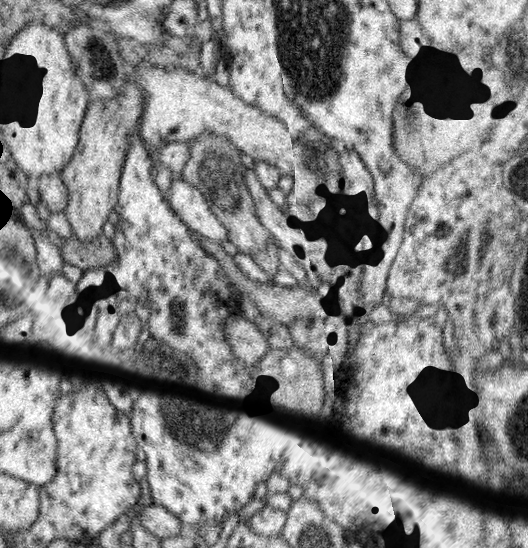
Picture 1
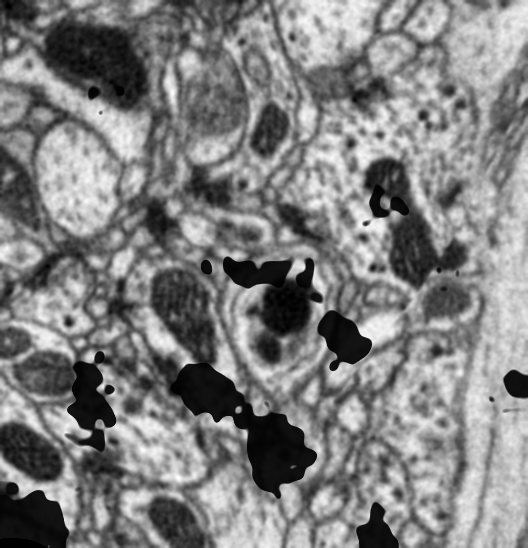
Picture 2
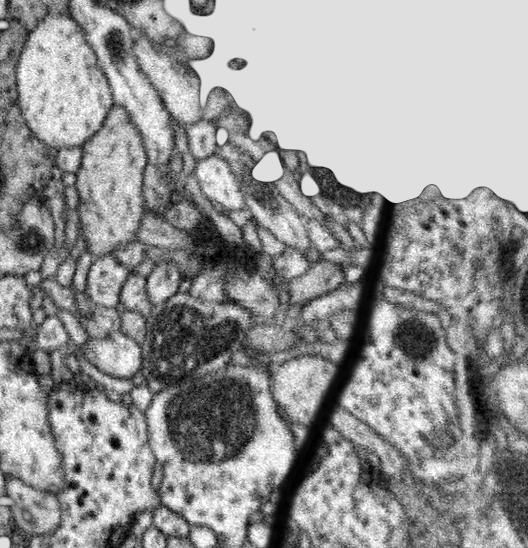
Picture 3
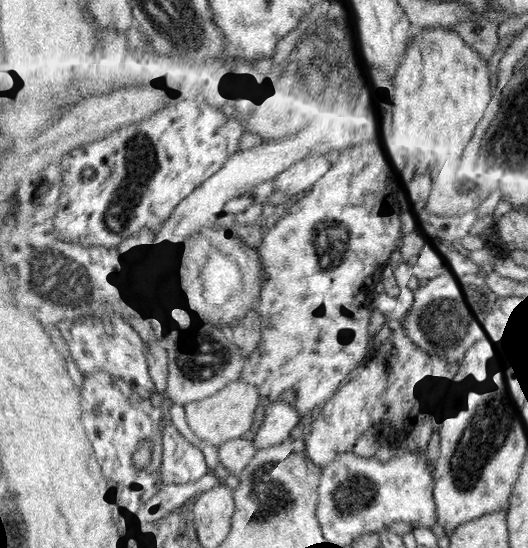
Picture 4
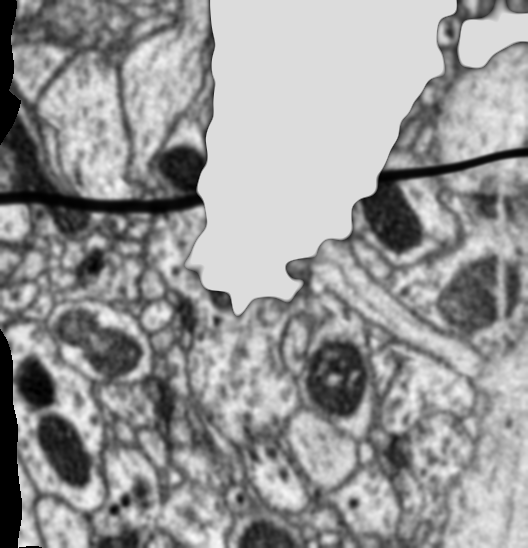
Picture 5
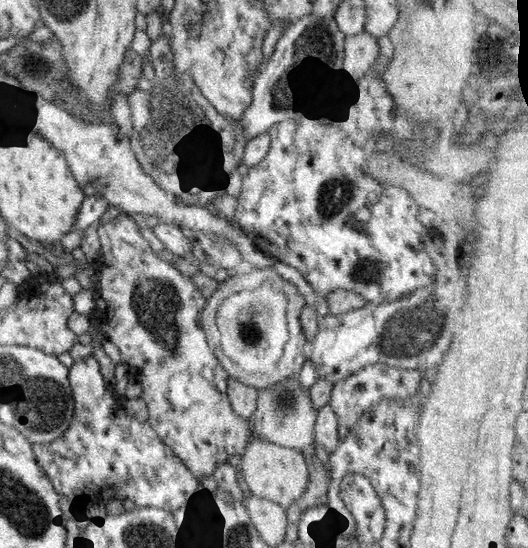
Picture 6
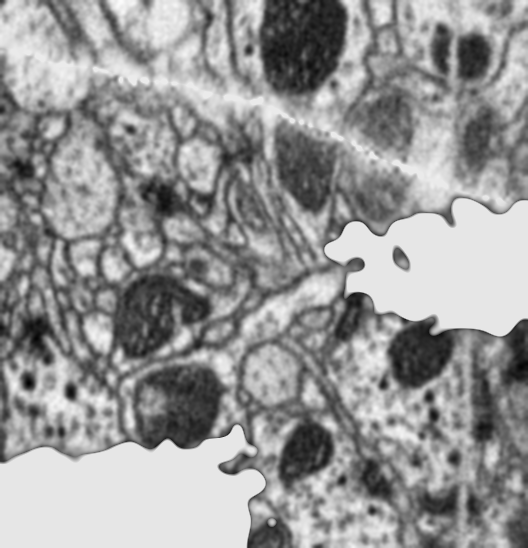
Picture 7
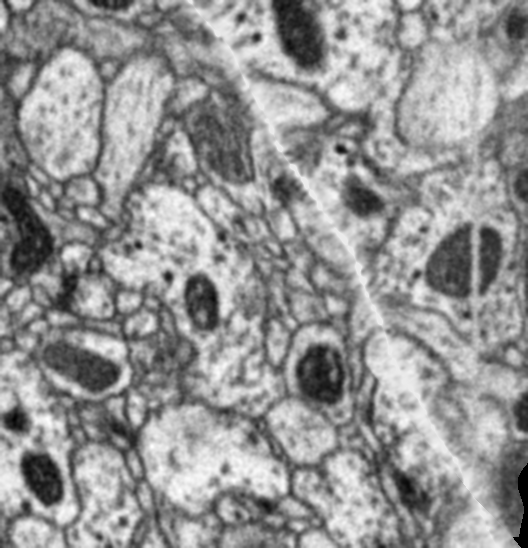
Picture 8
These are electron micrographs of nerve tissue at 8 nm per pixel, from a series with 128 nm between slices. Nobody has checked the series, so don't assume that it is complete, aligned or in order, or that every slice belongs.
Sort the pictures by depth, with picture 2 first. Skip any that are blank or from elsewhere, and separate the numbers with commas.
2, 6, 4, 5, 8, 1, 3, 7

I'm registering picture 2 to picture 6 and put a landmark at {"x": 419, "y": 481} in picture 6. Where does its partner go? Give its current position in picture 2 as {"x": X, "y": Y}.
{"x": 453, "y": 444}

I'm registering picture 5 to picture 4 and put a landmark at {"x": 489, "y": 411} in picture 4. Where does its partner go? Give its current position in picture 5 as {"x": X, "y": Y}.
{"x": 61, "y": 428}

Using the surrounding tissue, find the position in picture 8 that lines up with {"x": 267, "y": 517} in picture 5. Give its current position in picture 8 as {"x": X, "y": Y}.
{"x": 249, "y": 509}

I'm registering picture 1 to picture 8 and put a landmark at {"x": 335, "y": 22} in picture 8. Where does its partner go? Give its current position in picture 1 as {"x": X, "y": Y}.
{"x": 334, "y": 26}

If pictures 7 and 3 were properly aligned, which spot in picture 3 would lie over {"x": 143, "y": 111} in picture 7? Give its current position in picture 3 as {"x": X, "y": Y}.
{"x": 163, "y": 128}

